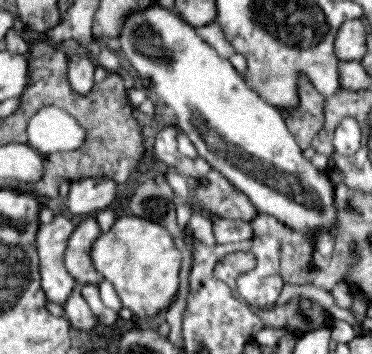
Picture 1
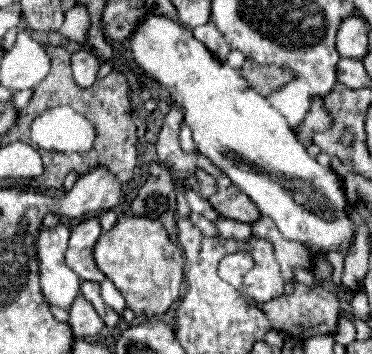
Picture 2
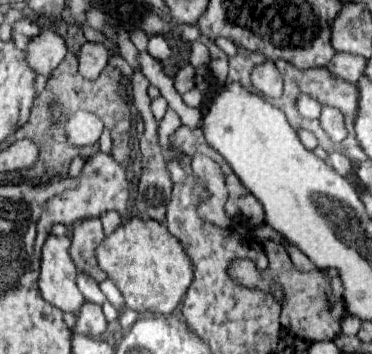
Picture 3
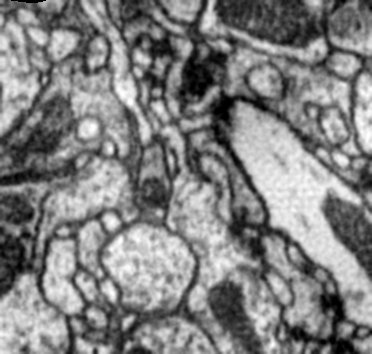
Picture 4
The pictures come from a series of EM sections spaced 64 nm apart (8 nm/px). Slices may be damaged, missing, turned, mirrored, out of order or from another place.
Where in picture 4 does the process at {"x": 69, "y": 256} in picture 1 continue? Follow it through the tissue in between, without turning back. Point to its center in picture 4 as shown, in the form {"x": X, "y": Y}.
{"x": 91, "y": 237}

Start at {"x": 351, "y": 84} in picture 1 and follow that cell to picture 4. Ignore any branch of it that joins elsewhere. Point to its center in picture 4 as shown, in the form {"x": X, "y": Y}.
{"x": 345, "y": 65}

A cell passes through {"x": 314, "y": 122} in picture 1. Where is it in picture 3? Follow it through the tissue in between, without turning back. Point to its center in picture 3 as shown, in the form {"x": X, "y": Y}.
{"x": 333, "y": 122}

